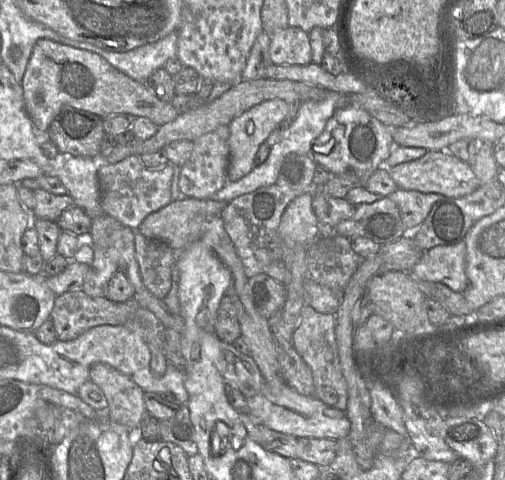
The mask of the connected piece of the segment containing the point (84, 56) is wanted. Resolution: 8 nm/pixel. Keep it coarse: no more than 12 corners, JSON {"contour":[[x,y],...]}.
{"contour":[[36,42],[21,85],[40,146],[66,105],[179,115],[96,53]]}

